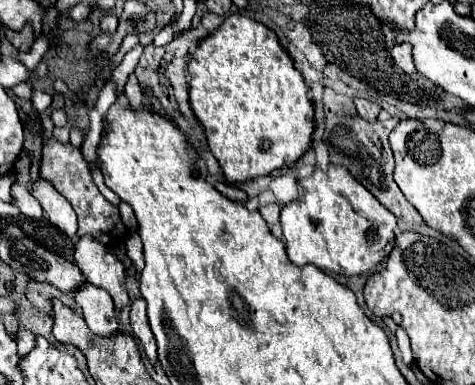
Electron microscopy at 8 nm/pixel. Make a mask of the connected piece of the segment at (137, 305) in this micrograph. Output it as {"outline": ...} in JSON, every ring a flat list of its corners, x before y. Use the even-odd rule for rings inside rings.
{"outline":[[135,298,131,302,131,328,133,328,133,334,141,340,147,358,155,364,157,362,157,344,155,344,155,336,149,328,149,322,147,322,143,298]]}

